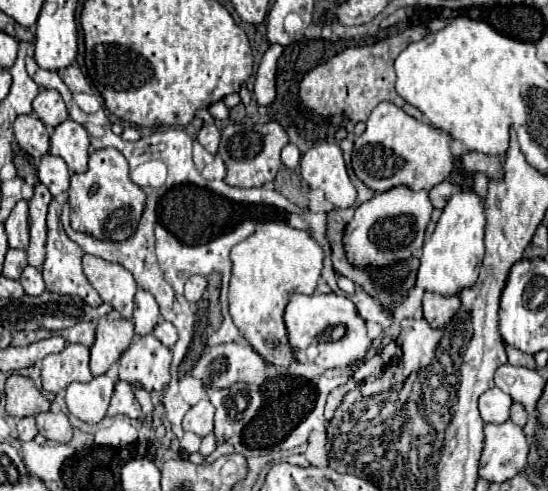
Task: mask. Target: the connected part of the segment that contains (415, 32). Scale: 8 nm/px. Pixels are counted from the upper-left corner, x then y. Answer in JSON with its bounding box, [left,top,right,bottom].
[299,26,427,124]

